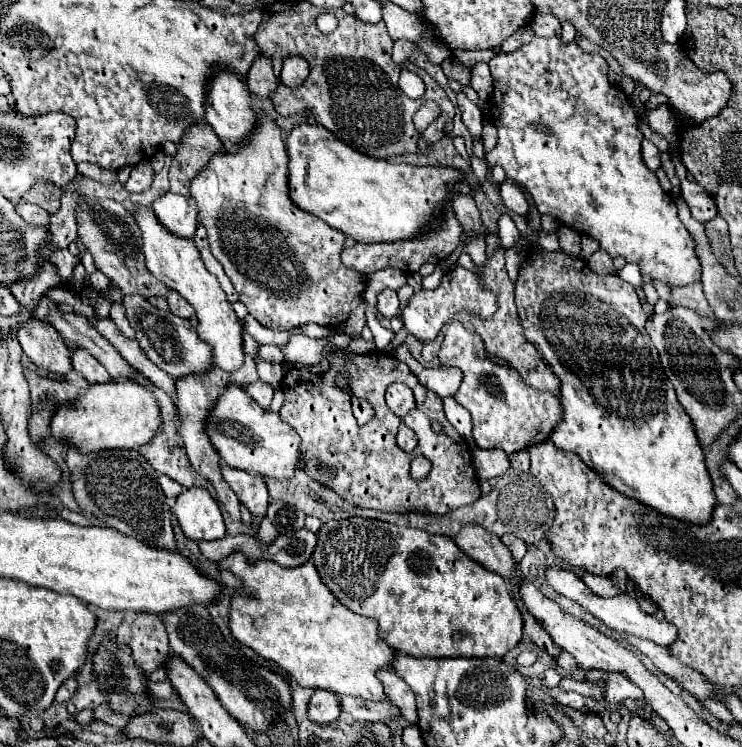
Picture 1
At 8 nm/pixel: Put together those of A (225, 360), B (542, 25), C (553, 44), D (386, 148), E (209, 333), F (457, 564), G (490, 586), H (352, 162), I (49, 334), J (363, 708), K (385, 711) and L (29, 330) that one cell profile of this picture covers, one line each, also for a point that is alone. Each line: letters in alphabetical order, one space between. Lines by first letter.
A E
B
C
D
F G
H
I L
J K

